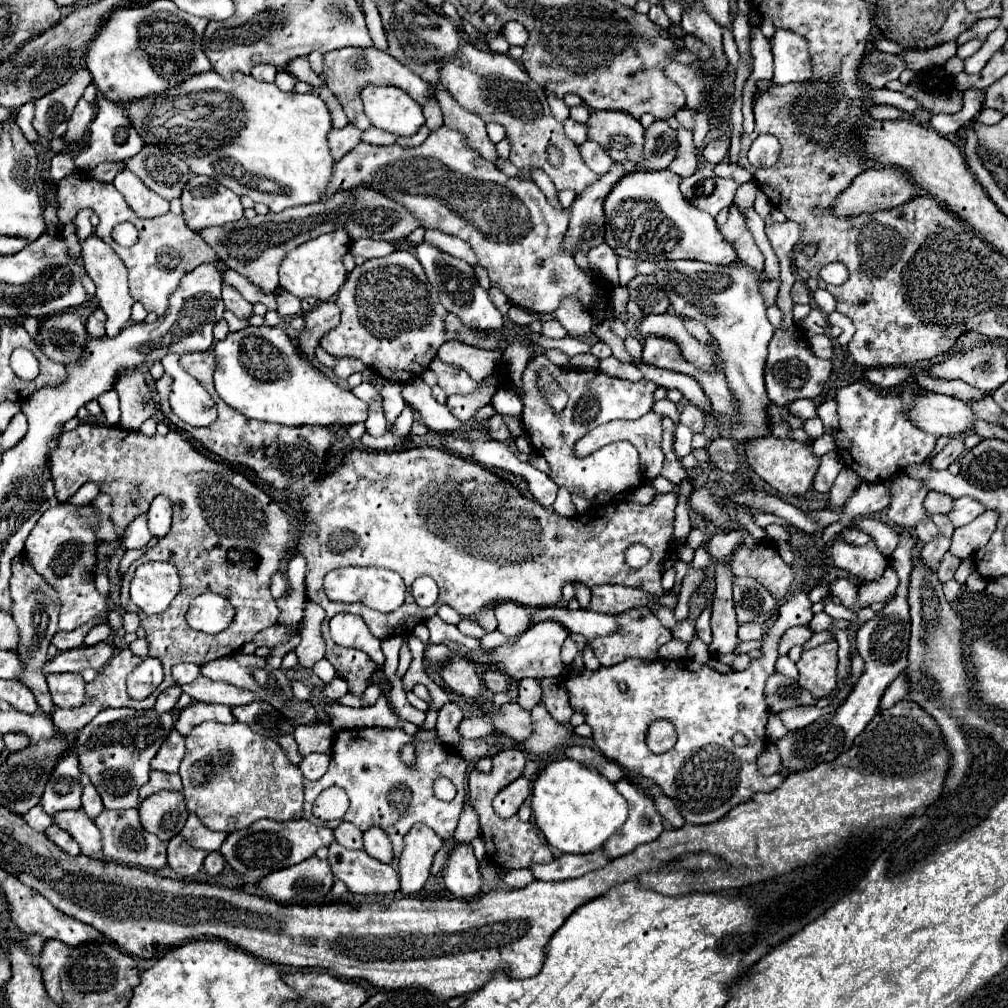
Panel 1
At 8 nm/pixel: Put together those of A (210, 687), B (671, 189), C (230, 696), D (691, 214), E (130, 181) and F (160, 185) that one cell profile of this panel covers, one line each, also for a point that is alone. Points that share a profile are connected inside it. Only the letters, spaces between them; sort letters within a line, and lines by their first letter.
A C
B D
E
F

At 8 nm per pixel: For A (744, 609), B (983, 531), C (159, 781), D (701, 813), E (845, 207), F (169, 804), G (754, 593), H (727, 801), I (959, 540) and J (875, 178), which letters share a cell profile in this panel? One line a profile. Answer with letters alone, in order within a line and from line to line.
A G
B I
C
D H
E J
F

